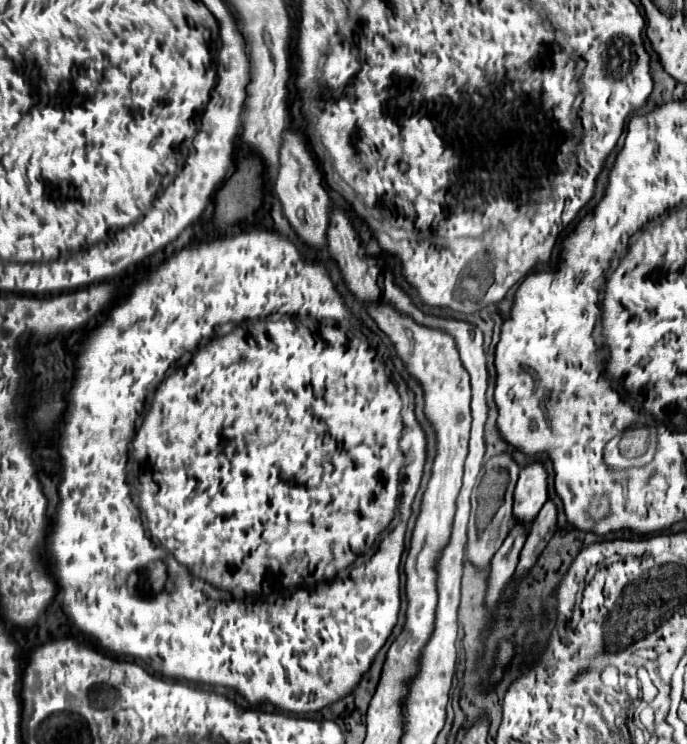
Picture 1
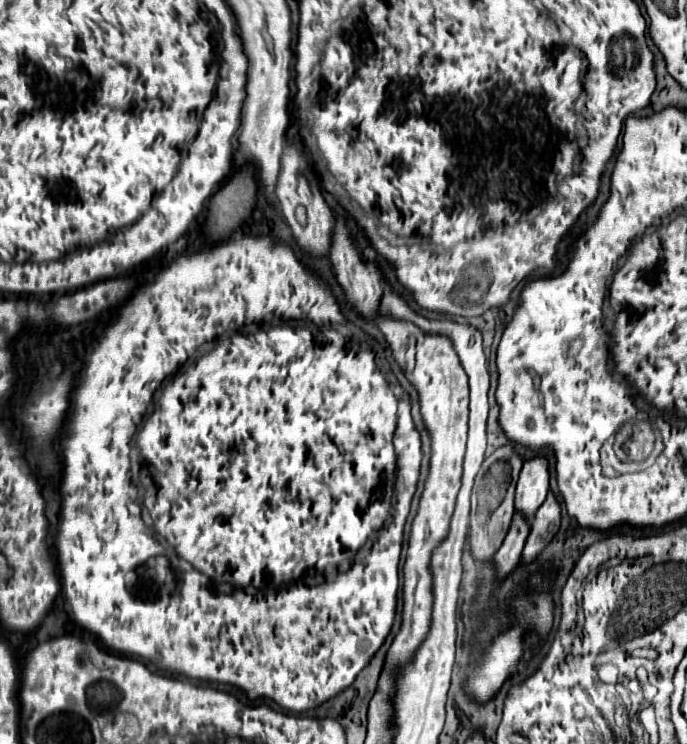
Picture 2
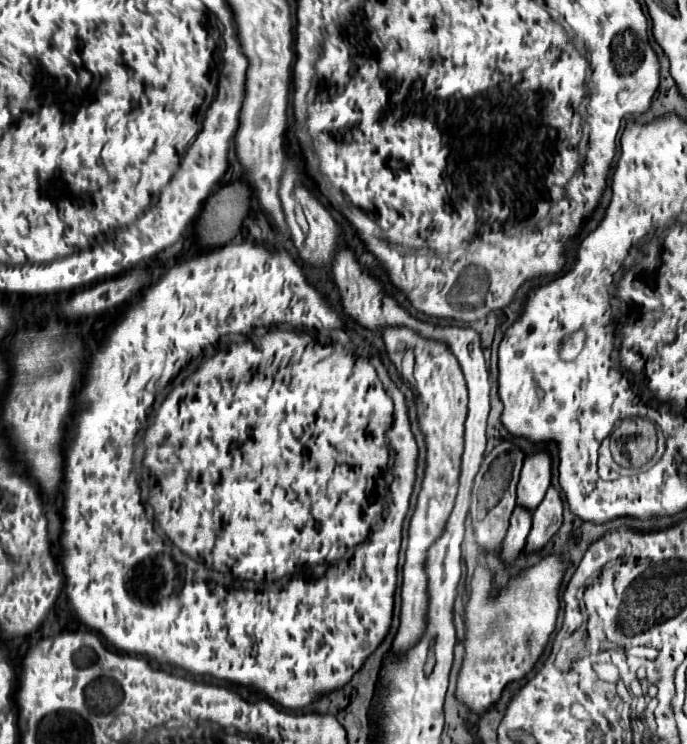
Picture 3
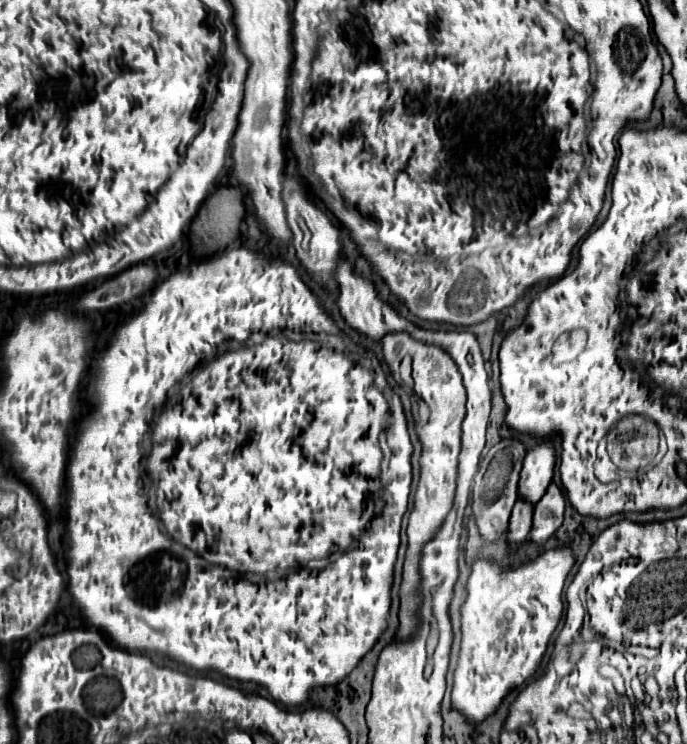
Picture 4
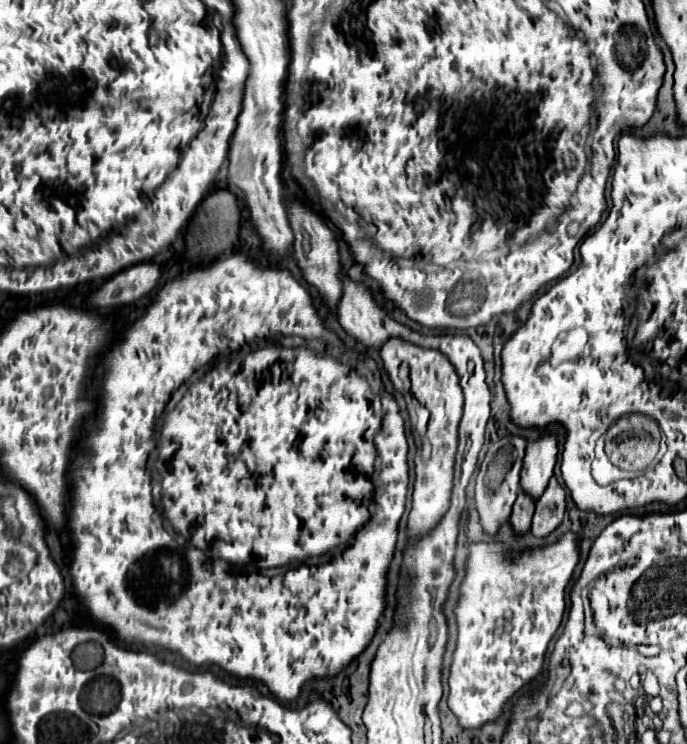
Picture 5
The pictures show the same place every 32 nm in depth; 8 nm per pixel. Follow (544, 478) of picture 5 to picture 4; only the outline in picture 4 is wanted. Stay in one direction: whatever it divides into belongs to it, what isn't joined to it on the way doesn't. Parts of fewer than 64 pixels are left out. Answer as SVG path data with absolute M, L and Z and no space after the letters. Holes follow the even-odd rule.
M542 442L536 448L532 448L524 458L524 468L520 472L518 484L520 498L526 498L526 502L536 506L552 482L552 470L554 446L552 442Z

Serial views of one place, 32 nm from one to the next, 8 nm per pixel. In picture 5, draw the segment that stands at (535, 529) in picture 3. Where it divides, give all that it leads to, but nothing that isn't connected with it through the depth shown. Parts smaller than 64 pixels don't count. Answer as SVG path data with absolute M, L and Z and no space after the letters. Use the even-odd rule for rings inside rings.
M556 478L550 480L546 492L536 502L536 512L532 520L532 534L534 538L546 538L550 536L562 522L566 510L566 492L556 482Z

